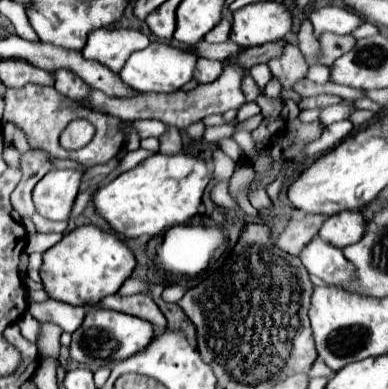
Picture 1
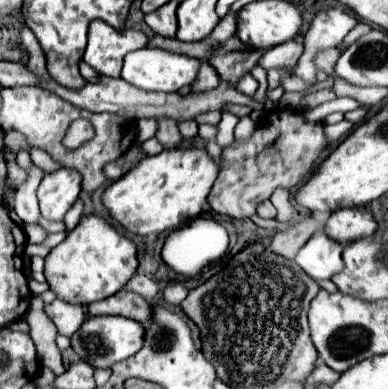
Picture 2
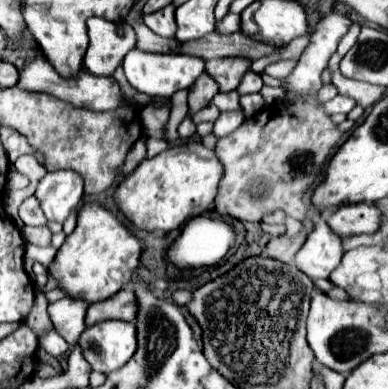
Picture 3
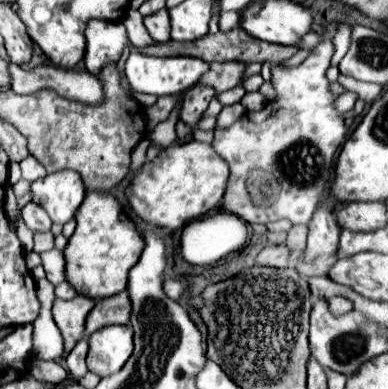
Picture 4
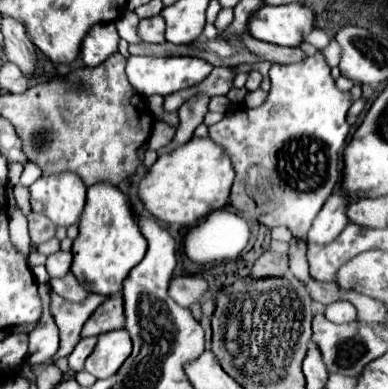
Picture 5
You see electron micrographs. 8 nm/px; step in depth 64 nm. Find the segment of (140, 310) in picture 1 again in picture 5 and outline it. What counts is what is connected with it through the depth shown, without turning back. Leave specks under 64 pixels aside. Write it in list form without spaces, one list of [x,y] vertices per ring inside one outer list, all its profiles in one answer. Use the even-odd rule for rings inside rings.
[[[110,296],[84,324],[82,338],[100,336],[112,330],[120,330],[124,326],[124,300],[120,296]]]

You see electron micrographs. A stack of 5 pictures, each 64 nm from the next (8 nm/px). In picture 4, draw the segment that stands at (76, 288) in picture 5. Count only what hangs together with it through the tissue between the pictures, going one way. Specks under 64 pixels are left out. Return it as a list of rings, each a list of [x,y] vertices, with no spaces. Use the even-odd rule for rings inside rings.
[[[64,280],[56,286],[56,298],[76,298],[76,296],[78,296],[78,292],[68,280]]]

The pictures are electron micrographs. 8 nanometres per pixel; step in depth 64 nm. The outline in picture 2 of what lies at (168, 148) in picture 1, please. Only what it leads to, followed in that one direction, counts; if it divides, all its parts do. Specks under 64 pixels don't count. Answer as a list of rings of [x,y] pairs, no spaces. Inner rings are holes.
[[[166,116],[156,118],[156,122],[158,122],[156,138],[164,144],[164,148],[174,148],[182,140],[182,136],[180,136],[180,132],[176,128],[176,122],[172,118],[166,118]]]

